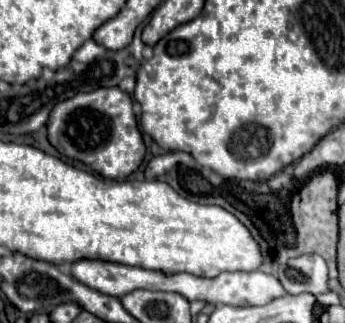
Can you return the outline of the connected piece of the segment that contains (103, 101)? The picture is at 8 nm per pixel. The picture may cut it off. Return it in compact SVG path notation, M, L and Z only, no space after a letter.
M96 88L58 102L48 120L48 142L62 156L80 160L110 180L128 178L140 166L146 152L132 100L120 88Z

